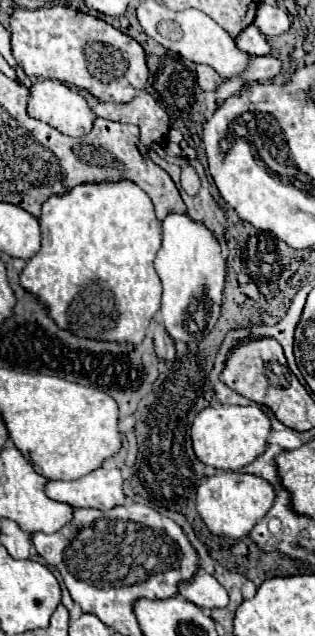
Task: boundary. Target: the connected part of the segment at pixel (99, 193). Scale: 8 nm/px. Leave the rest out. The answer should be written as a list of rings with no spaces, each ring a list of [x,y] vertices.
[[[132,180],[78,184],[60,196],[50,196],[42,204],[40,226],[42,248],[26,262],[20,284],[46,304],[60,328],[82,338],[140,344],[150,320],[160,308],[162,292],[154,268],[154,258],[160,250],[160,220],[156,220],[150,196],[140,186],[132,184]]]

